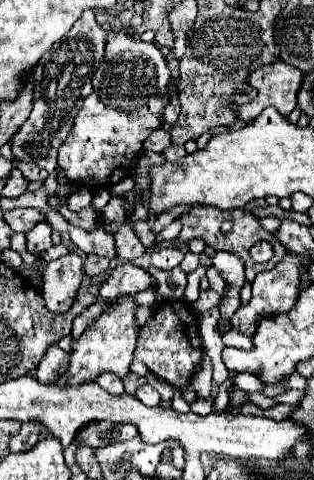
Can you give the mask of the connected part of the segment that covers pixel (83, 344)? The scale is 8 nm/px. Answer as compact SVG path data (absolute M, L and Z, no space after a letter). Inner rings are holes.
M122 295L122 299L108 303L102 315L80 335L80 339L74 341L72 353L70 353L70 367L66 375L58 379L58 385L64 385L64 383L78 385L84 381L94 381L102 371L112 371L118 377L124 377L130 371L130 363L134 359L132 353L140 335L140 325L136 323L138 307L140 305L132 295Z

